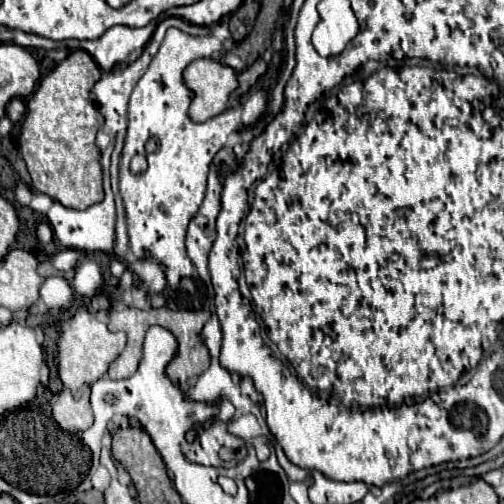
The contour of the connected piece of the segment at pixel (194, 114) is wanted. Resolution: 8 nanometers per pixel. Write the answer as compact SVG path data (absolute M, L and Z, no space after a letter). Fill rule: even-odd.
M197 59L183 71L183 83L195 95L189 107L191 121L205 123L225 111L227 99L237 87L237 75L219 61Z

